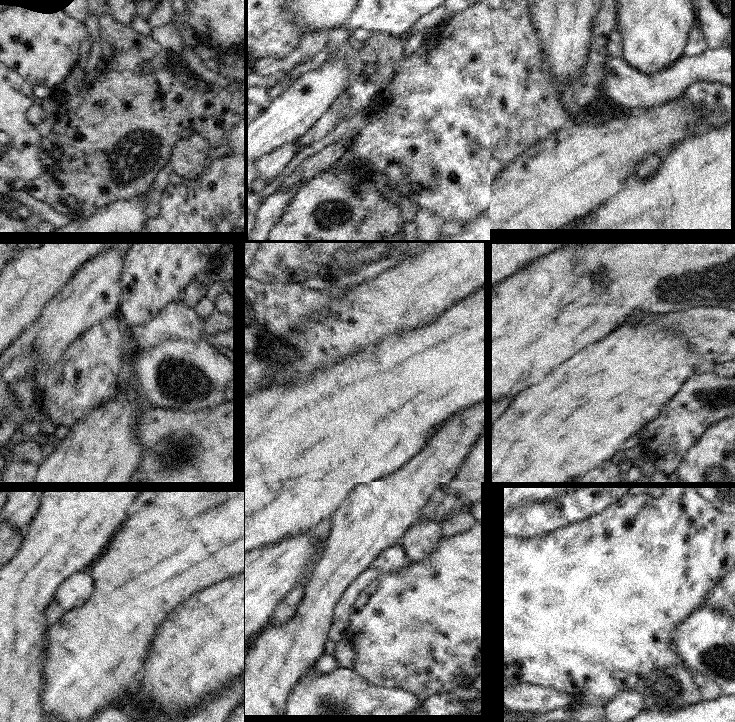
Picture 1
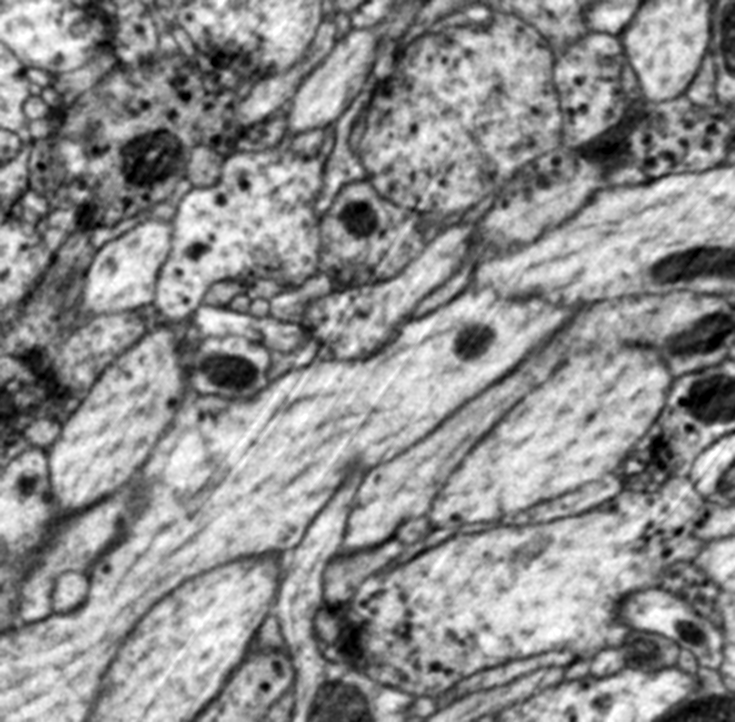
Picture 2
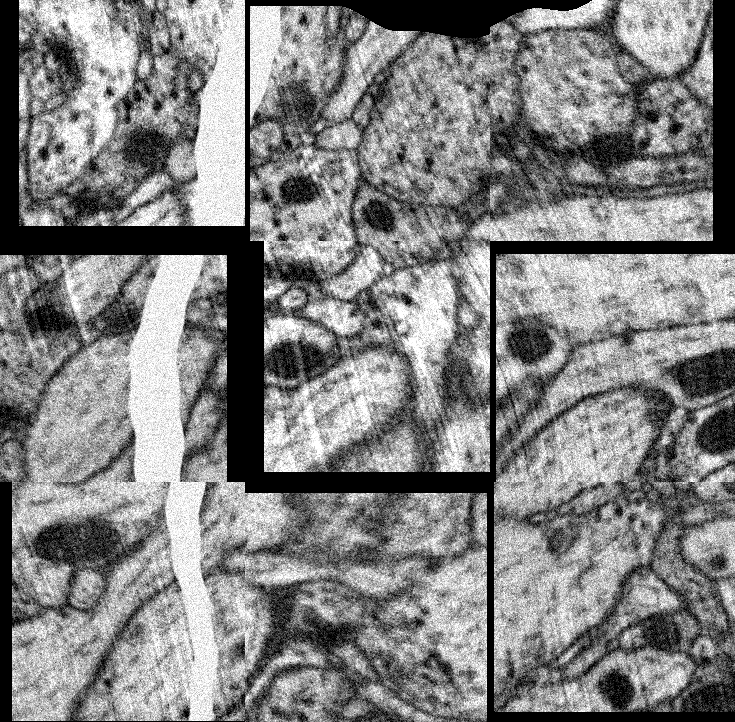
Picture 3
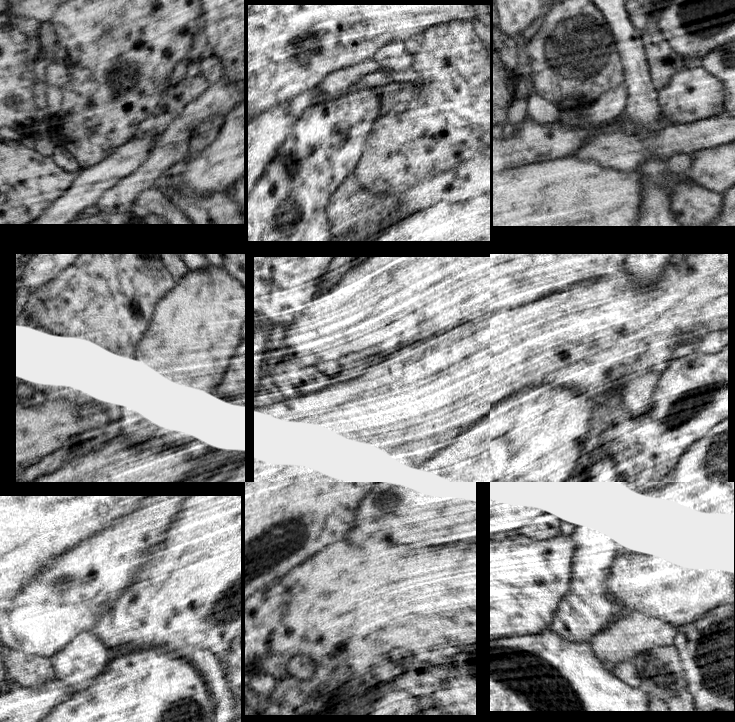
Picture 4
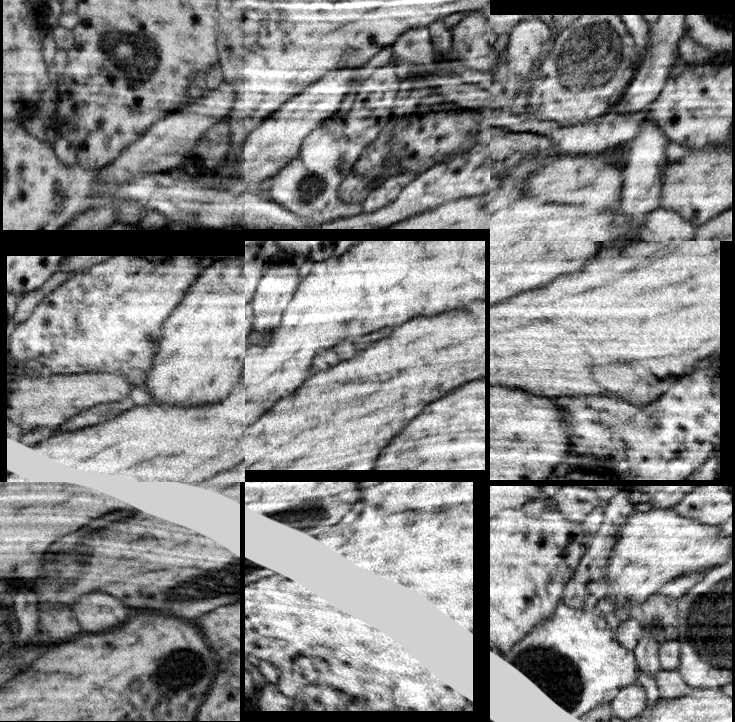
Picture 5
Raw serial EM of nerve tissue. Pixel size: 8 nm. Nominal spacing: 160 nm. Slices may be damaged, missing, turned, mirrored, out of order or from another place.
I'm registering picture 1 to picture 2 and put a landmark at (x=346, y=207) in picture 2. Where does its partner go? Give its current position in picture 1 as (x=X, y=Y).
(x=319, y=204)

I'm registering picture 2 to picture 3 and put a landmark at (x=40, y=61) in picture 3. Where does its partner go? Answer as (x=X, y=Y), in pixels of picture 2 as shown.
(x=28, y=85)

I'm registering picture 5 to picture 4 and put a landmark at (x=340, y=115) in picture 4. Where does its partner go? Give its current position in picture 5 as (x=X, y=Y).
(x=352, y=112)

